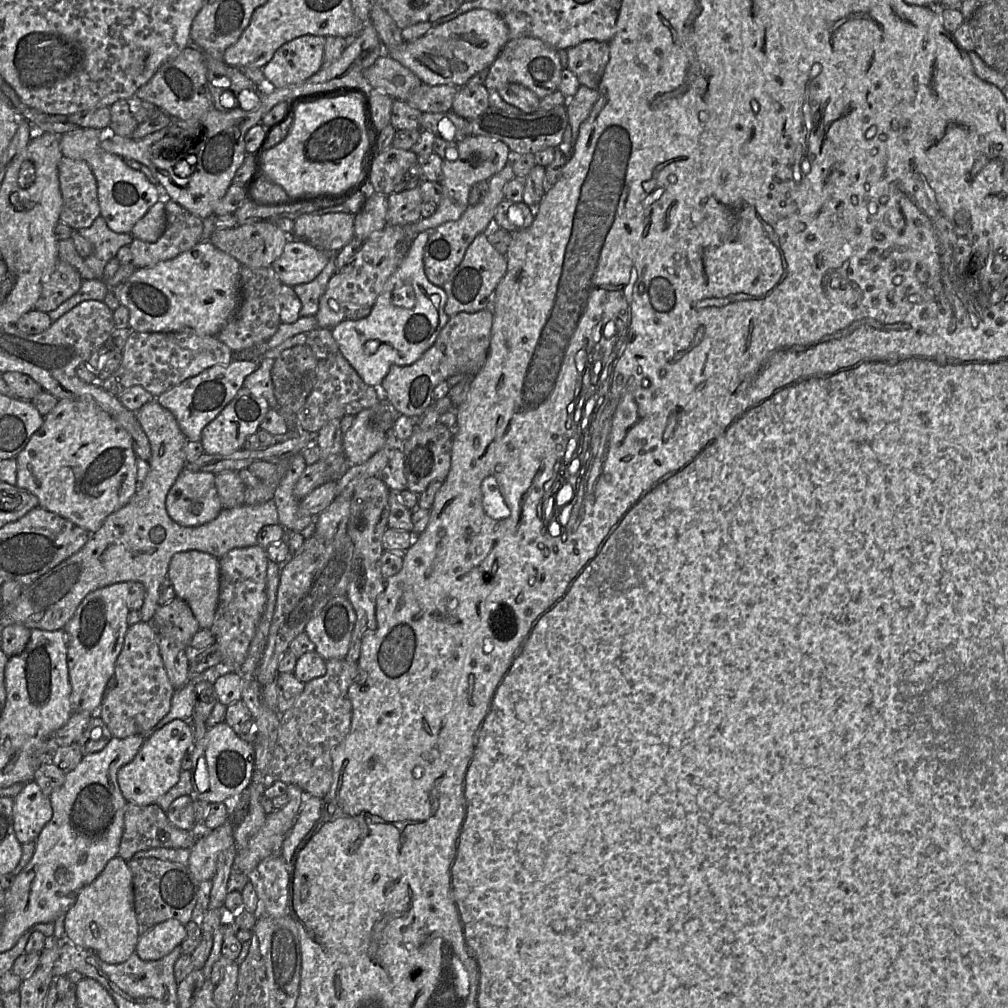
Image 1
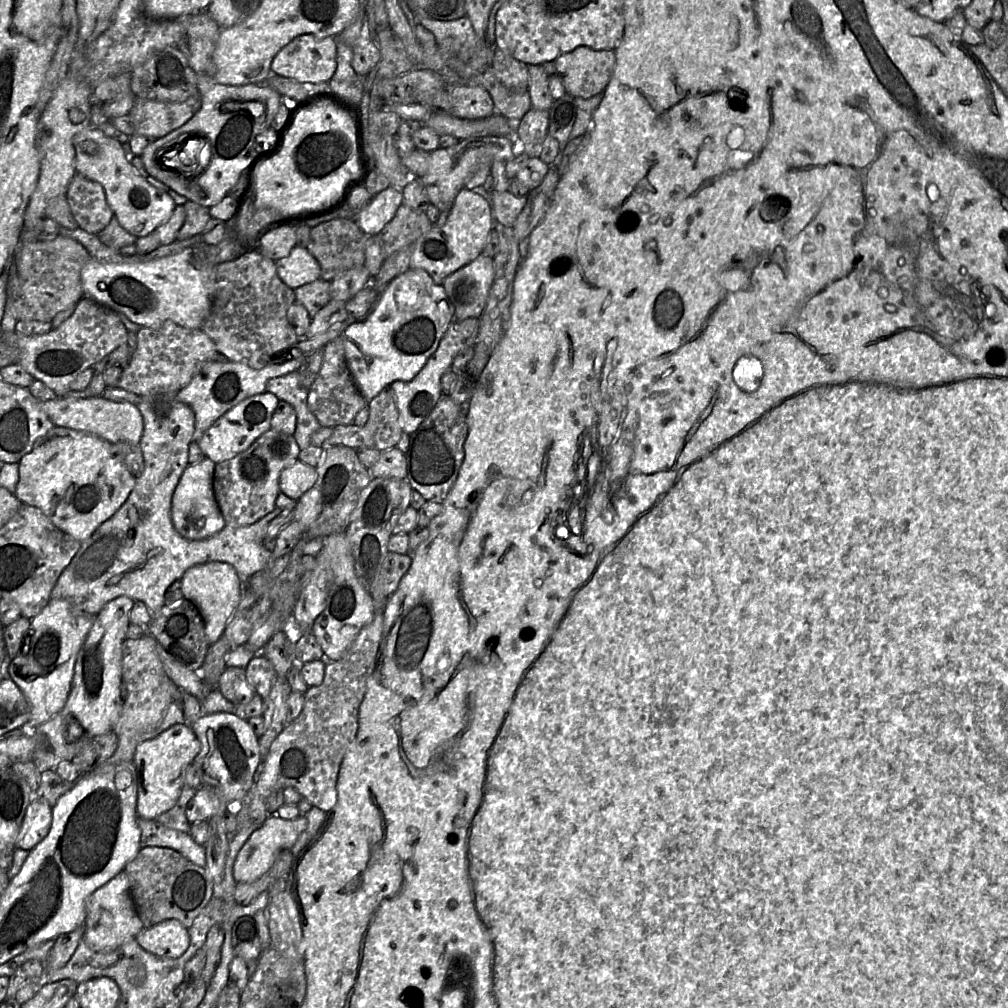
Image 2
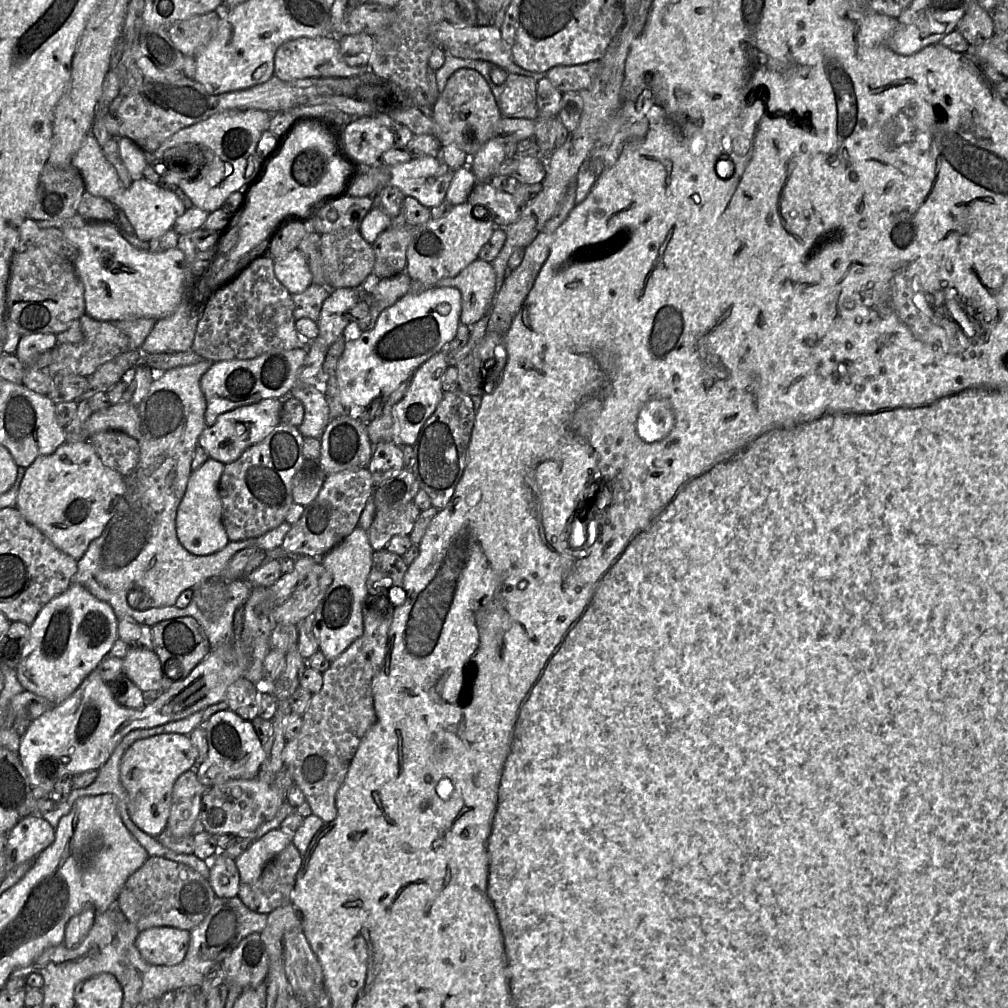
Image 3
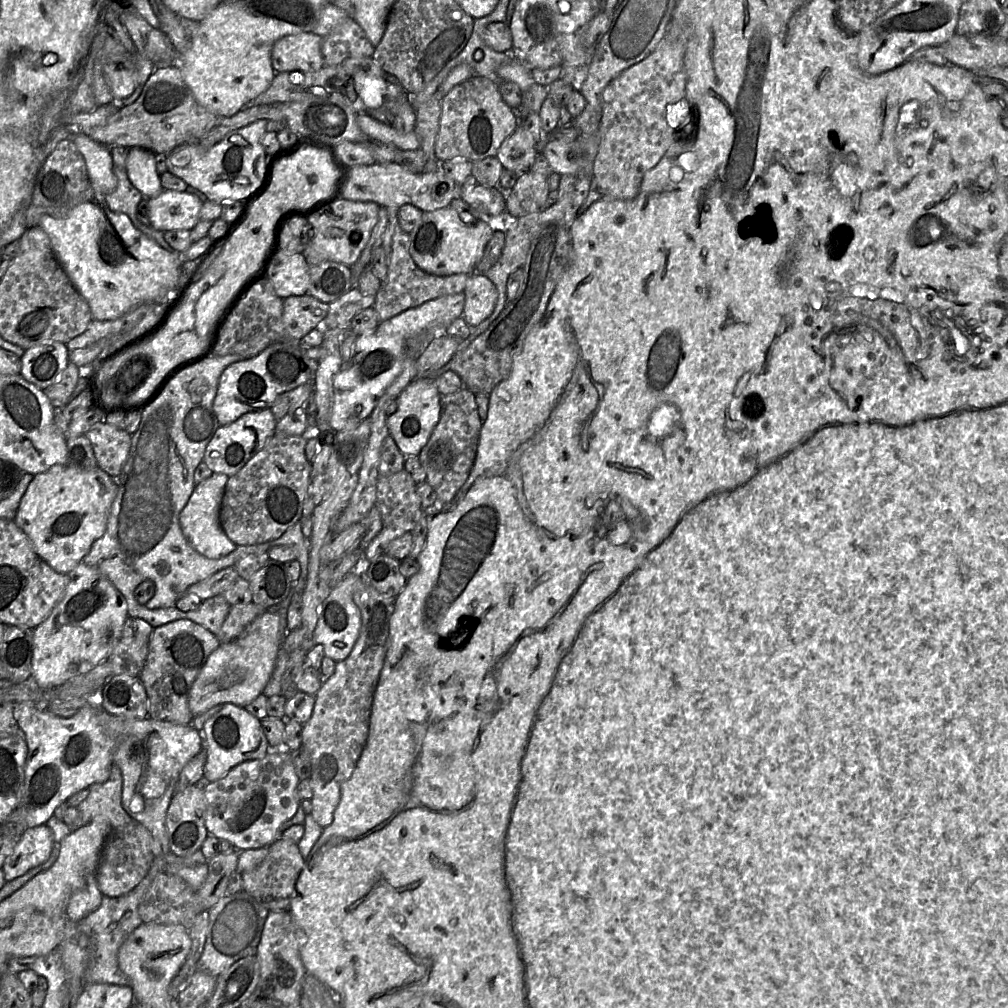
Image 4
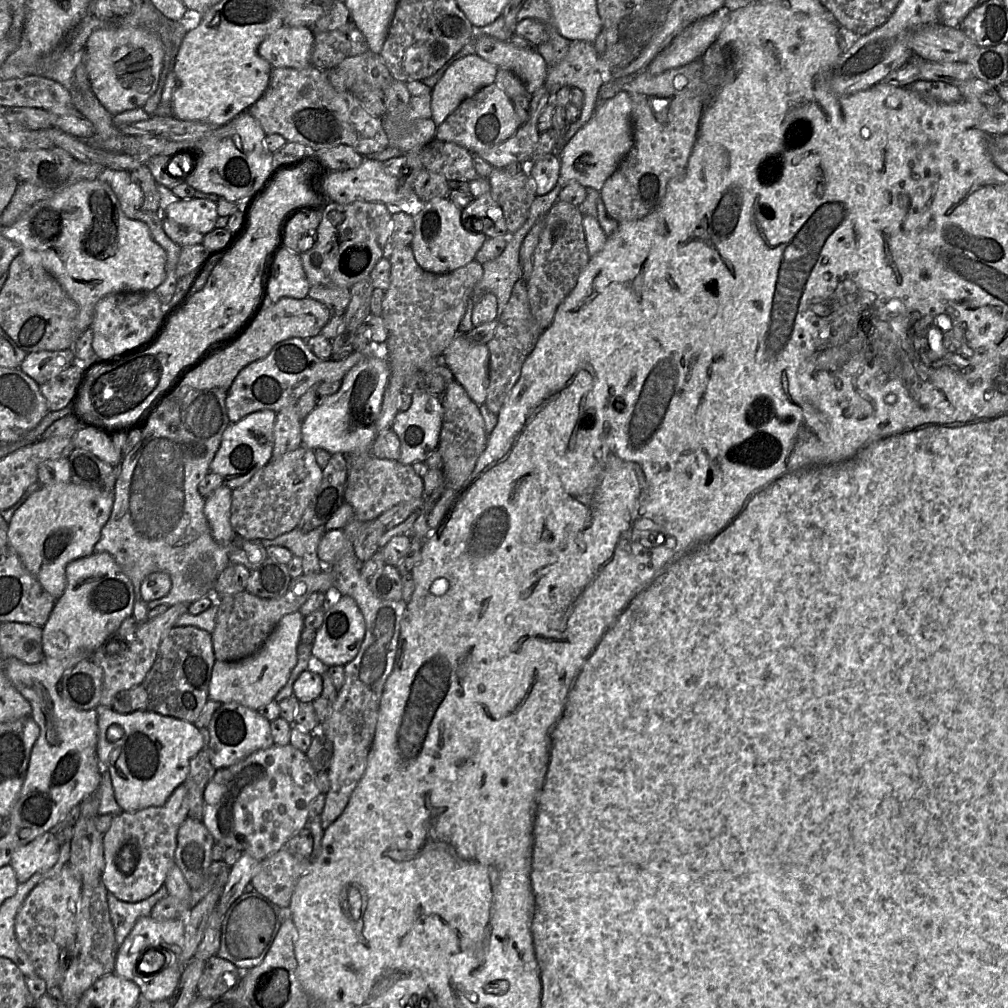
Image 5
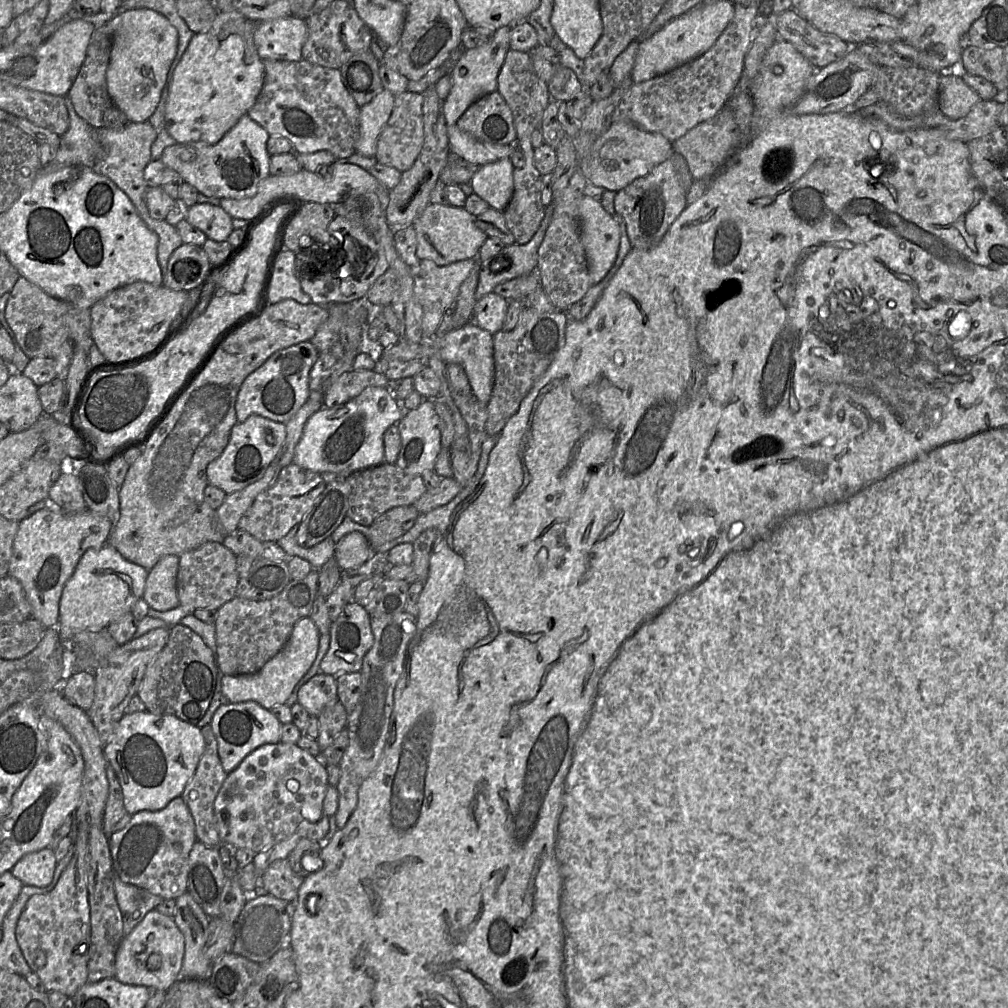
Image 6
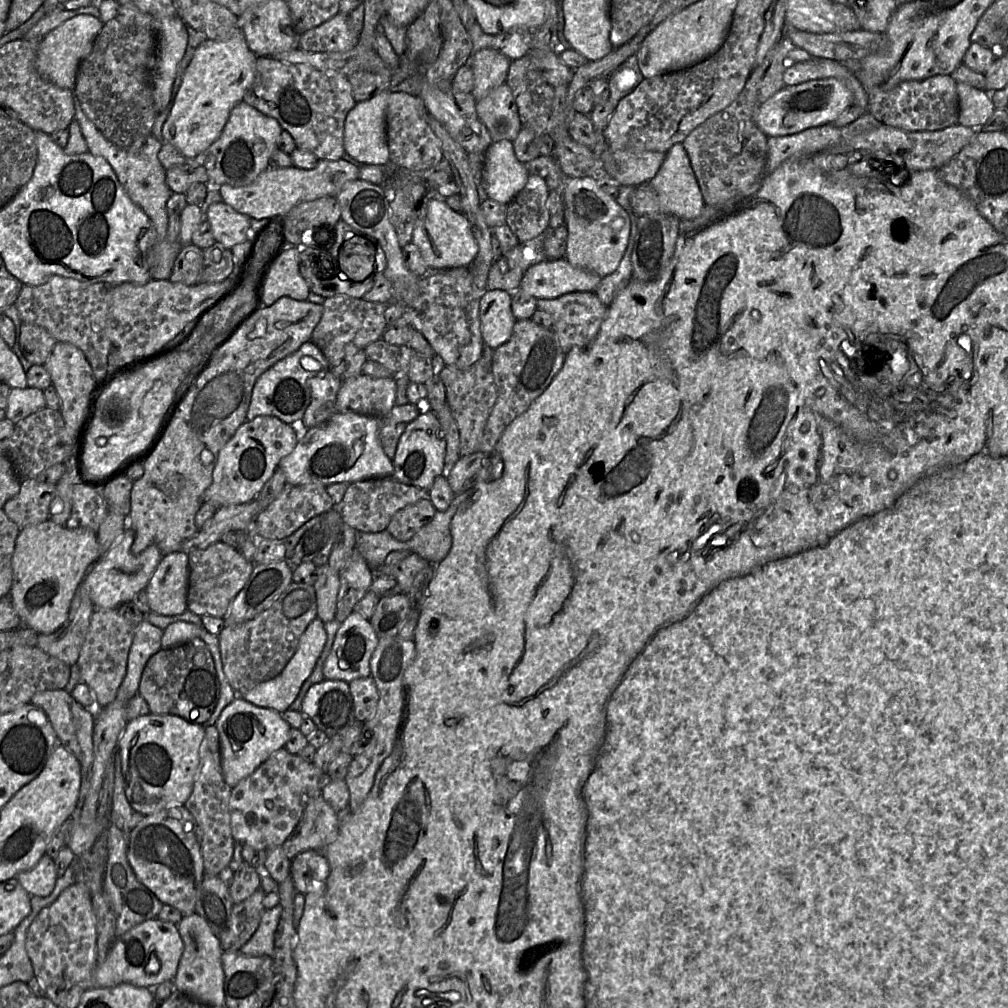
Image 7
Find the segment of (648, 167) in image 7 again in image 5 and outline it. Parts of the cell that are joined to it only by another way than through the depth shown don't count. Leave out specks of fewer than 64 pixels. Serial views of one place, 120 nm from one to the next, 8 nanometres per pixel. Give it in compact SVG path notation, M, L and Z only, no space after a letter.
M620 91L614 98L595 108L589 120L559 149L557 156L560 161L560 180L564 184L577 182L585 188L600 191L605 181L616 171L632 146L631 100L625 91Z

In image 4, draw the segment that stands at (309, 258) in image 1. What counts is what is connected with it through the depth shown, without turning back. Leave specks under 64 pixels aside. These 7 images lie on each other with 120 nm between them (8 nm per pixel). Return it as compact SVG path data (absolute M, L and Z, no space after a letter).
M280 249L269 266L267 279L282 299L302 296L308 293L309 269L309 264L301 252L289 253Z

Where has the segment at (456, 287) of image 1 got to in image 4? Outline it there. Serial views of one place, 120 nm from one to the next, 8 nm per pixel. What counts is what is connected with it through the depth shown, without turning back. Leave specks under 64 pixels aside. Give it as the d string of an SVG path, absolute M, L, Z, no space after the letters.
M477 271L469 274L463 294L465 306L462 316L470 326L478 325L491 315L498 296L493 282Z

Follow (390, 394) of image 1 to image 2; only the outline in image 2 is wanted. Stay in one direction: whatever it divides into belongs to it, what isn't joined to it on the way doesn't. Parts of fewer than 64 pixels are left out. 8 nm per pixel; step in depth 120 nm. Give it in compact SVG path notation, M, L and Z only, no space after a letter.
M478 318L454 321L440 341L436 351L429 357L425 366L412 380L397 380L390 384L389 387L393 389L396 396L403 432L410 435L432 413L442 395L442 376L451 369L454 358L463 348L474 346L479 329L480 322Z

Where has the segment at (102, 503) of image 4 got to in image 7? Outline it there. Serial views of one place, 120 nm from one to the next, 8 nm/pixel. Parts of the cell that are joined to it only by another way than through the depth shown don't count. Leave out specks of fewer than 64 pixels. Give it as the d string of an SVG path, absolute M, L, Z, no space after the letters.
M48 519L20 529L12 559L10 598L22 622L38 634L51 634L67 620L71 602L85 574L99 558L95 531L69 529Z

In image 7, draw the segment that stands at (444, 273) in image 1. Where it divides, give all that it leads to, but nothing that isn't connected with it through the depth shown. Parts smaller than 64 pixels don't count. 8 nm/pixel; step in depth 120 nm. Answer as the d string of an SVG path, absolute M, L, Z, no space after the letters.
M440 196L433 197L425 206L425 213L413 229L412 243L418 247L429 269L467 268L479 250L466 216L454 211Z

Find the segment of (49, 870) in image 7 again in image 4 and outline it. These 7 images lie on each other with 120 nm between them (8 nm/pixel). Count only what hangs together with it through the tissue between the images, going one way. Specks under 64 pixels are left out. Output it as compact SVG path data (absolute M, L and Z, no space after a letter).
M47 825L26 828L1 868L6 882L46 862L54 845L53 833Z

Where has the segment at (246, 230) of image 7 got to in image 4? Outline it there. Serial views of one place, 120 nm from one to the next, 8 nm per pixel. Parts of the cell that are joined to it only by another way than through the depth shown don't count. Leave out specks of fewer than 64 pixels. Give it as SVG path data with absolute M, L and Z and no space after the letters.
M163 190L154 198L145 199L145 216L158 231L192 230L200 221L203 202L187 192Z

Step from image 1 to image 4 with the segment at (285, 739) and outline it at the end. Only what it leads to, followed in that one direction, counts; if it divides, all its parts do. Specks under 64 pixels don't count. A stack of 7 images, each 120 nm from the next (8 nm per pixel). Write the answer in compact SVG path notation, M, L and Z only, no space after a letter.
M366 576L355 580L352 596L361 612L360 635L350 655L336 662L333 675L323 679L315 695L312 716L302 730L301 748L308 753L311 763L311 816L323 829L333 822L341 788L353 774L367 740L372 702L389 645L390 618L395 609L395 598L377 592Z

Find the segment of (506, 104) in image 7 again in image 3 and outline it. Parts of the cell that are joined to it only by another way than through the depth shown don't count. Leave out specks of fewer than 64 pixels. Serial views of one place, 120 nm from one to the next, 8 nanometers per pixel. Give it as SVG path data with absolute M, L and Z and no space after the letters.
M472 69L457 70L432 106L435 136L440 144L455 144L473 156L494 136L494 127L502 118L495 97L486 80Z

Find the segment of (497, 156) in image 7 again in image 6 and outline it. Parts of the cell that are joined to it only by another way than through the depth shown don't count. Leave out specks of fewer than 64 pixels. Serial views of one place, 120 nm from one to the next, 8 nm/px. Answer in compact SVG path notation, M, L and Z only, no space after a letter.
M510 157L481 165L471 178L470 187L490 207L502 211L514 192L514 169Z

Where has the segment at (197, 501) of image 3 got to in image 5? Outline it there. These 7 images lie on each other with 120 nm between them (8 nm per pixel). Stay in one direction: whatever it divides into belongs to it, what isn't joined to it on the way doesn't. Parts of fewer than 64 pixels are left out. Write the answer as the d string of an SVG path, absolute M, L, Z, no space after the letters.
M223 484L205 498L204 514L213 538L219 544L229 544L236 535L230 524L232 490Z

